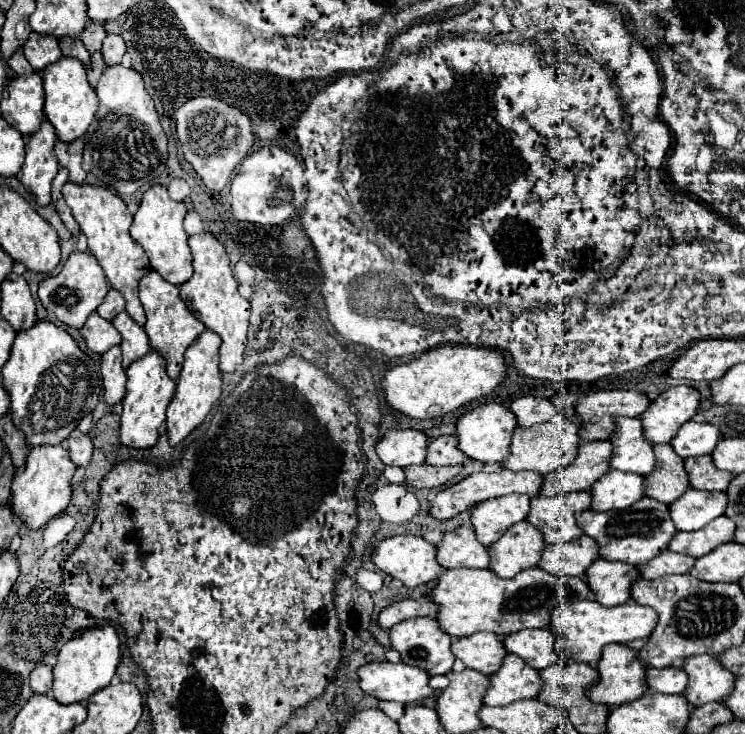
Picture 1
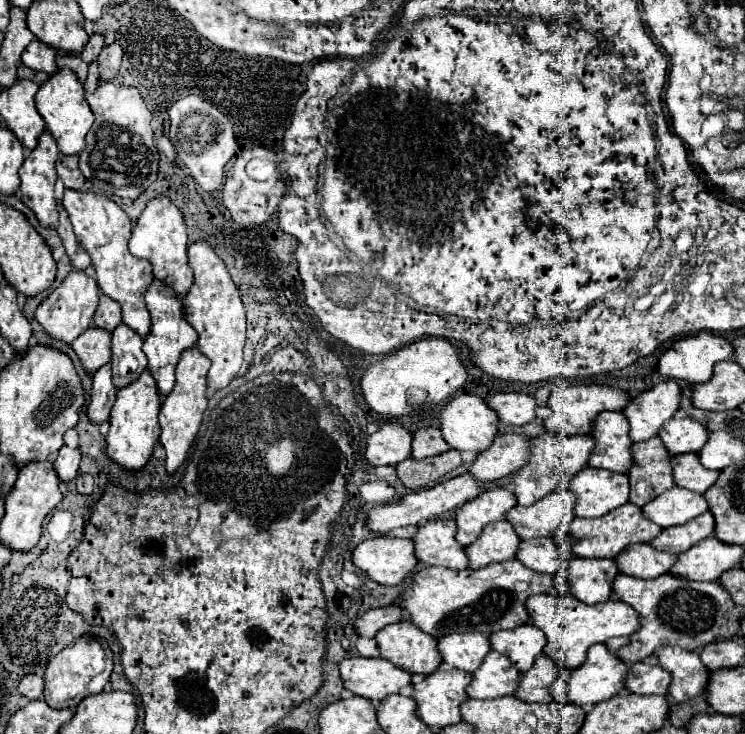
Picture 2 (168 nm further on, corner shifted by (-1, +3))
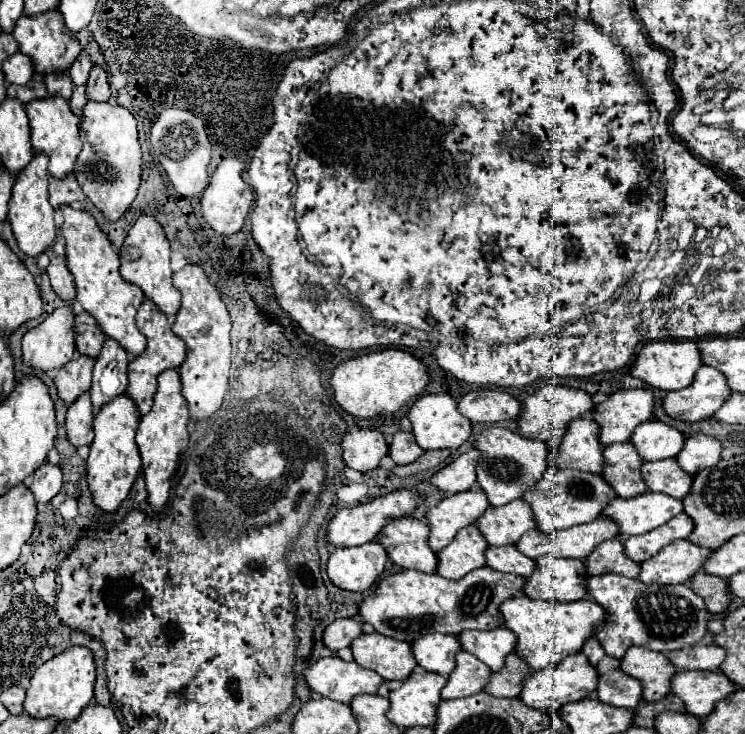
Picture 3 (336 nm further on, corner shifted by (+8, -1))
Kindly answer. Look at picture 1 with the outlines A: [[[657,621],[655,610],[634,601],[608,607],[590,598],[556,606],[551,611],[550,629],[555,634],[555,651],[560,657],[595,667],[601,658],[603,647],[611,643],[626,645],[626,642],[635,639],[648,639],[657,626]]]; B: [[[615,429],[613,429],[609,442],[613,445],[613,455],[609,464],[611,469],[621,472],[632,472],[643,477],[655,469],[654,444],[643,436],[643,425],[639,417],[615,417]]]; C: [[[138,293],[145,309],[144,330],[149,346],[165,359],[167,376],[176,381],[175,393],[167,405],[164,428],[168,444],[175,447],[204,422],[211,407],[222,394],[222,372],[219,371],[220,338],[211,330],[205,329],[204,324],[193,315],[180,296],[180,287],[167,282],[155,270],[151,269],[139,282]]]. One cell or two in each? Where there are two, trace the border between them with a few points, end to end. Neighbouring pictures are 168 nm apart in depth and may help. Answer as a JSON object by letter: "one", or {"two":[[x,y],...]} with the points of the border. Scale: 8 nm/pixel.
{"A":"one","B":"one","C":{"two":[[206,329],[184,351],[182,365],[176,381]]}}

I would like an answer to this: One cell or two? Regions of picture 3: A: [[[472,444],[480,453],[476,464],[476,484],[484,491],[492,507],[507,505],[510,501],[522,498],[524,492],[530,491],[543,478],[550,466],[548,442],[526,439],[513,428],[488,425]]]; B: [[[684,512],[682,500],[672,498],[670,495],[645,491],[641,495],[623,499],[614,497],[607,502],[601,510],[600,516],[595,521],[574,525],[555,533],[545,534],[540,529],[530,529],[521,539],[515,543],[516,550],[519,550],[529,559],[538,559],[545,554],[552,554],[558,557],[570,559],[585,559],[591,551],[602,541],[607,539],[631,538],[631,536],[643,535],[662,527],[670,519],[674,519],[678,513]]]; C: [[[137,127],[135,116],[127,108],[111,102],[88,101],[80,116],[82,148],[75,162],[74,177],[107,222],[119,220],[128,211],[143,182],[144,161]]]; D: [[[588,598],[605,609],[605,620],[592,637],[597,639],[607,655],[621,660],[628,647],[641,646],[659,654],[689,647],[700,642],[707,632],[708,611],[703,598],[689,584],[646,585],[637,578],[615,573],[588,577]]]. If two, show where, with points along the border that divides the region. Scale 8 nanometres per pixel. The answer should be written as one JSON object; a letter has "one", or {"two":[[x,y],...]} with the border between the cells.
{"A":"one","B":{"two":[[600,516],[608,518],[616,526],[621,536]]},"C":"one","D":"one"}

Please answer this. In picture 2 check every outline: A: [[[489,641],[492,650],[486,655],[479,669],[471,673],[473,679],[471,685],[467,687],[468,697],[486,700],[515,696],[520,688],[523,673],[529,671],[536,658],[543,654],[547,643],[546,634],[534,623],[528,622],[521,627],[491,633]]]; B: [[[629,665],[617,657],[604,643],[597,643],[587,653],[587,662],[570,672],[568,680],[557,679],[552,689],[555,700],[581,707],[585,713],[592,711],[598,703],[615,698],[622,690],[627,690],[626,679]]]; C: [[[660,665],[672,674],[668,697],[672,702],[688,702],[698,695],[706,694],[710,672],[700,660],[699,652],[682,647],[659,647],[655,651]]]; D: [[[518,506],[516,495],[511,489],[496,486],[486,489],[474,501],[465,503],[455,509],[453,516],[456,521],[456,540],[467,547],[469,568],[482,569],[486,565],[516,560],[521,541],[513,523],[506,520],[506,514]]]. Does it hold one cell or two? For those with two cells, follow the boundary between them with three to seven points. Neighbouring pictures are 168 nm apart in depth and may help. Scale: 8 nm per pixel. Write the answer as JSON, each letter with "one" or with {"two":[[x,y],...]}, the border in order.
{"A":{"two":[[492,650],[505,654],[522,674]]},"B":"one","C":"one","D":{"two":[[505,520],[491,522],[474,542],[466,546]]}}

